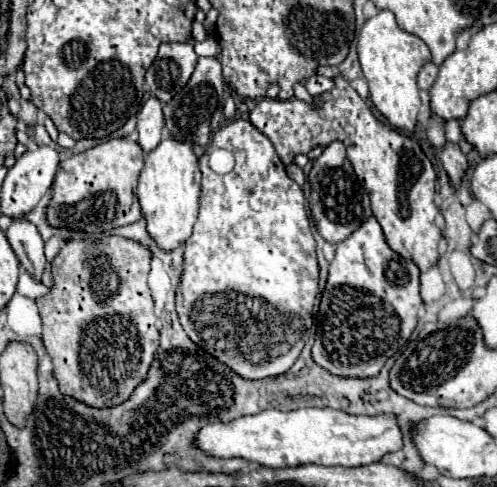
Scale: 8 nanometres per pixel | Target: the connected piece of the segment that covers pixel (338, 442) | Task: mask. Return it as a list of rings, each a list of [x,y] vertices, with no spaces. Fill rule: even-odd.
[[[268,408],[252,416],[230,420],[228,424],[206,424],[196,434],[194,444],[212,458],[244,458],[268,468],[302,464],[348,468],[378,462],[384,454],[400,450],[402,432],[394,416],[350,416],[330,408],[300,408],[292,412]]]

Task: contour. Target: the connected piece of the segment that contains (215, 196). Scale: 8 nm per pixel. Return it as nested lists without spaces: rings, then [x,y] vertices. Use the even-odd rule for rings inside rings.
[[[242,118],[226,122],[212,134],[206,152],[200,156],[200,170],[200,214],[192,236],[184,242],[182,278],[176,288],[178,318],[192,342],[228,364],[242,378],[262,380],[280,376],[296,362],[304,348],[306,340],[302,340],[302,334],[304,328],[310,326],[314,300],[318,296],[316,240],[306,216],[304,192],[292,178],[288,178],[272,142]],[[216,148],[226,148],[236,158],[234,170],[224,176],[212,172],[208,166],[208,156]]]

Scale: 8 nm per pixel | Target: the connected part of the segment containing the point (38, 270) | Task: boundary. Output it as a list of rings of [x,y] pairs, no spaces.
[[[20,218],[12,222],[12,226],[6,230],[6,236],[24,270],[32,274],[36,280],[40,280],[46,258],[44,258],[44,240],[38,228],[30,220]]]

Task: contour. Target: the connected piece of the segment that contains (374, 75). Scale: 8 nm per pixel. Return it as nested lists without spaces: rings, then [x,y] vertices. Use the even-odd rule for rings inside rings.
[[[382,10],[370,18],[358,36],[358,60],[368,80],[370,100],[384,114],[384,118],[400,130],[414,130],[416,114],[420,108],[420,90],[416,76],[420,68],[430,62],[430,48],[414,34],[408,34],[396,26],[394,14]]]

